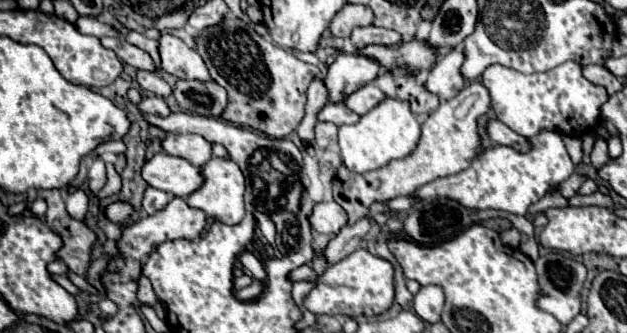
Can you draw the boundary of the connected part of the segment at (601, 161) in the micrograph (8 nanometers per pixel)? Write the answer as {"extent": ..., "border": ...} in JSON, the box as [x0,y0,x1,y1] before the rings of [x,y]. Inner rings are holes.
{"extent":[591,139,611,169],"border":[[[597,139],[595,147],[593,147],[593,153],[591,153],[591,163],[593,163],[593,167],[599,169],[599,167],[607,165],[609,159],[611,159],[611,157],[609,157],[609,153],[607,153],[607,143],[605,143],[603,139]]]}

